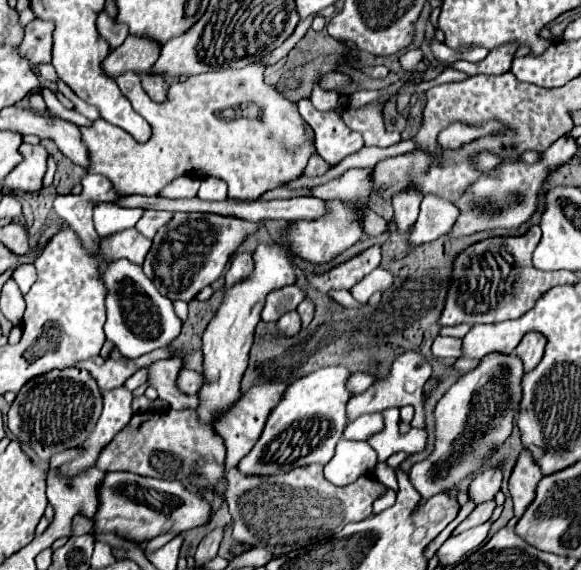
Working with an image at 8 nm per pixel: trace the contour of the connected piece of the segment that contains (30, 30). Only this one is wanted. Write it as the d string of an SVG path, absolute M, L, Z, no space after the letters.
M35 18L25 26L25 38L19 46L21 54L31 64L49 64L51 62L51 46L53 46L53 22Z

